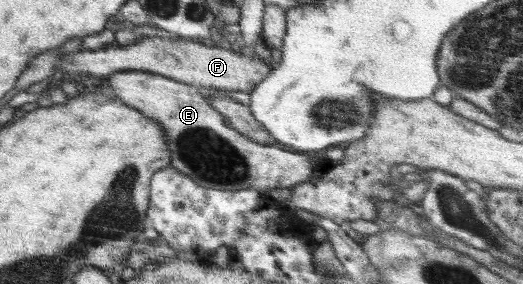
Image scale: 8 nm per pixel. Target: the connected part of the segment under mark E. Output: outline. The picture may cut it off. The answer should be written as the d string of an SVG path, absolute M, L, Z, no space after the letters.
M120 71L109 77L109 88L115 93L117 99L127 105L151 117L164 129L164 136L167 137L167 146L171 150L172 164L174 169L185 173L185 176L192 177L197 184L205 188L247 190L255 188L265 193L271 188L291 188L299 183L304 183L311 176L313 162L309 156L299 152L283 150L281 146L271 144L260 144L251 138L237 132L231 124L226 122L225 116L217 112L212 105L201 95L198 88L191 85L172 80L171 78L149 73L148 71Z

